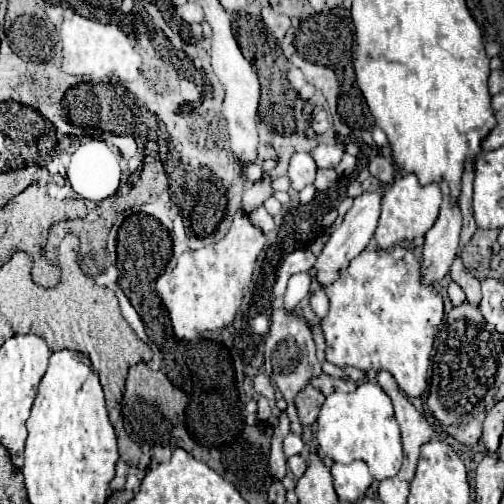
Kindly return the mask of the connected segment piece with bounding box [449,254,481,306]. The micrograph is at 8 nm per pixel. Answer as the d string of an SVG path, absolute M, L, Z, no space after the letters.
M457 254L457 258L453 260L449 276L453 278L453 282L457 282L457 284L463 288L463 292L465 292L465 296L469 298L471 304L477 306L477 304L481 302L479 280L477 280L477 278L475 278L467 268L465 268L465 264L463 264L463 260L461 260L461 254Z

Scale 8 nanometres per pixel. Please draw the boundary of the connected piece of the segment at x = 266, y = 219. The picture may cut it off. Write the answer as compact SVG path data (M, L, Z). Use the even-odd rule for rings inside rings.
M259 206L257 210L249 212L247 216L249 216L251 224L253 224L253 226L257 226L259 230L263 230L265 234L267 234L267 232L271 232L271 230L273 230L273 226L275 226L275 224L273 224L273 216L265 210L265 206Z

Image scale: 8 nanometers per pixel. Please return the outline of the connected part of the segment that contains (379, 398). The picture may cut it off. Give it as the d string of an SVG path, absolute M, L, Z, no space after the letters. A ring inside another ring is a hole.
M365 382L349 394L333 392L327 396L317 418L317 442L323 454L333 462L349 464L363 460L375 482L395 476L403 462L399 424L395 422L391 398L373 382Z

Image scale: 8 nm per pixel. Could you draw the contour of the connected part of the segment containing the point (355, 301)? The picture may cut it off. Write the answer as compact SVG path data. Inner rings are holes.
M399 244L389 250L363 250L349 266L339 274L331 286L323 288L329 298L329 312L321 318L321 328L325 334L325 358L339 368L359 368L359 370L389 370L399 384L399 388L409 398L419 398L429 382L429 364L433 340L442 323L445 312L441 294L435 286L423 286L423 274L419 274L419 258L413 246Z

